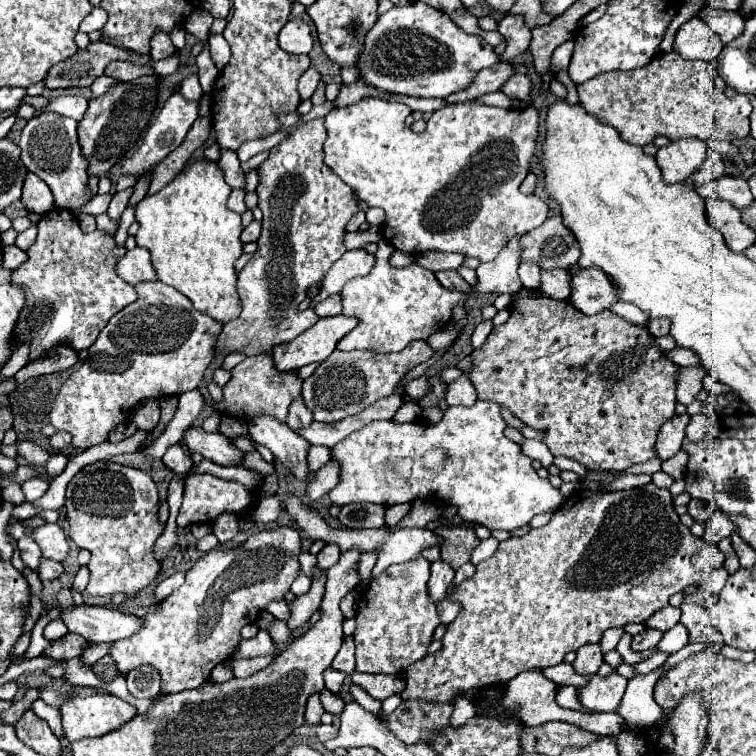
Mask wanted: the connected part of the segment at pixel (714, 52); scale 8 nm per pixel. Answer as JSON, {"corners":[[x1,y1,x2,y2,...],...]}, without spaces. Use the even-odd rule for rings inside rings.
{"corners":[[691,17,687,23,683,23,677,31,673,45,673,51,679,53,683,59,701,59,701,61,717,59,721,49,723,49,721,39,701,17]]}

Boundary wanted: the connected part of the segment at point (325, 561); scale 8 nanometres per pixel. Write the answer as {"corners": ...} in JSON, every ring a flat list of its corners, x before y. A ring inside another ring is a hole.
{"corners":[[325,545,325,547,319,551,319,555,317,555,317,565,319,565,323,571,327,571,329,567,333,567,333,565,339,561,339,555,341,555,341,551,339,551,335,545]]}

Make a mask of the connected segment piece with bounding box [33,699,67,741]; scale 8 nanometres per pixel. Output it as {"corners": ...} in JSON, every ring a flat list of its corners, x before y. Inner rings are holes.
{"corners":[[37,699,37,701,33,703,33,709,37,711,37,715,39,715,41,719,45,719,45,721,49,723,51,731,53,731,61,741,67,741,67,739,65,739,65,733,63,733,63,727,61,727,61,713,59,713,59,709,45,705,41,699]]}

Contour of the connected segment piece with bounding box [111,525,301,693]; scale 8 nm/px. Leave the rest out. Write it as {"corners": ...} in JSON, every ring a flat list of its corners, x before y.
{"corners":[[279,525,257,531,235,549,213,549,205,553,187,573,185,583,175,589,157,613,145,615,145,625,131,639,111,647,111,657,121,673,139,665,153,665,163,679,163,693,179,693,201,687,215,665,233,655,241,641,241,629,255,623,271,601,281,601,299,575,301,535,297,529]]}

